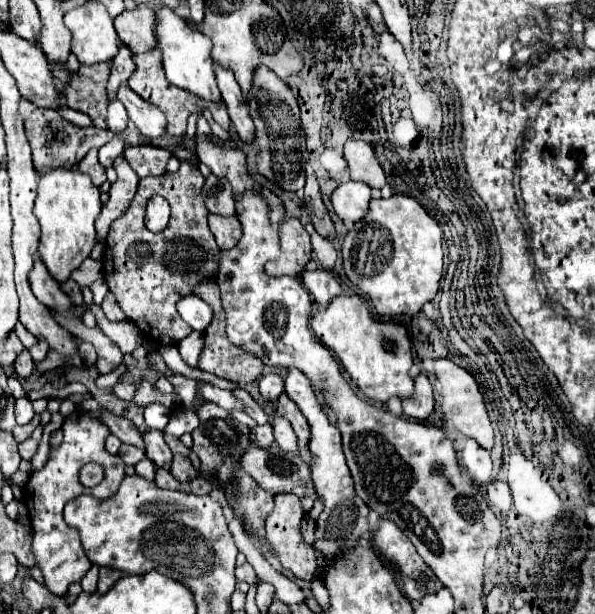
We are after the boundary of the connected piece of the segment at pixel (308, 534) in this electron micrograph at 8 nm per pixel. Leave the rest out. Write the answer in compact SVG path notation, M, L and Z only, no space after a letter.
M310 515L304 517L304 523L300 525L300 533L302 533L304 543L308 543L308 545L314 543L314 529L316 529L316 523L310 519Z

